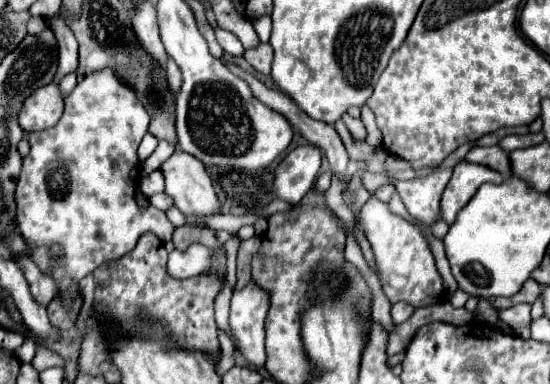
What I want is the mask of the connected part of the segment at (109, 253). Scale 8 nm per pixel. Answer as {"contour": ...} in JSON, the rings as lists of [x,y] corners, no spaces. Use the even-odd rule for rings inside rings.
{"contour":[[[94,71],[84,77],[76,89],[64,99],[64,115],[60,121],[44,131],[30,133],[30,153],[24,157],[24,167],[16,187],[18,203],[18,231],[28,245],[28,257],[38,265],[38,269],[50,275],[54,281],[72,279],[78,283],[96,267],[108,261],[116,261],[134,249],[140,235],[152,231],[162,241],[170,241],[174,225],[168,221],[166,213],[148,207],[140,209],[134,201],[134,189],[138,181],[138,155],[136,149],[148,131],[148,113],[136,99],[130,87],[124,87],[112,71]],[[52,245],[58,245],[60,257],[52,257]]]}

